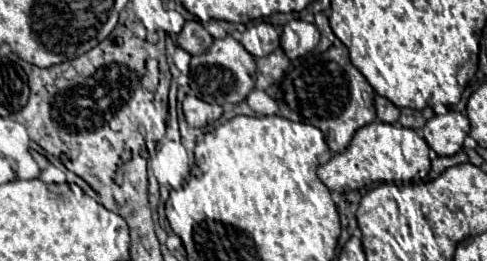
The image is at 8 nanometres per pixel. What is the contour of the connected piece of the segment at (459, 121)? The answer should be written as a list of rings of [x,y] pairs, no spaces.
[[[456,111],[434,115],[424,125],[424,139],[438,155],[454,155],[462,149],[462,141],[470,131],[468,117]]]

